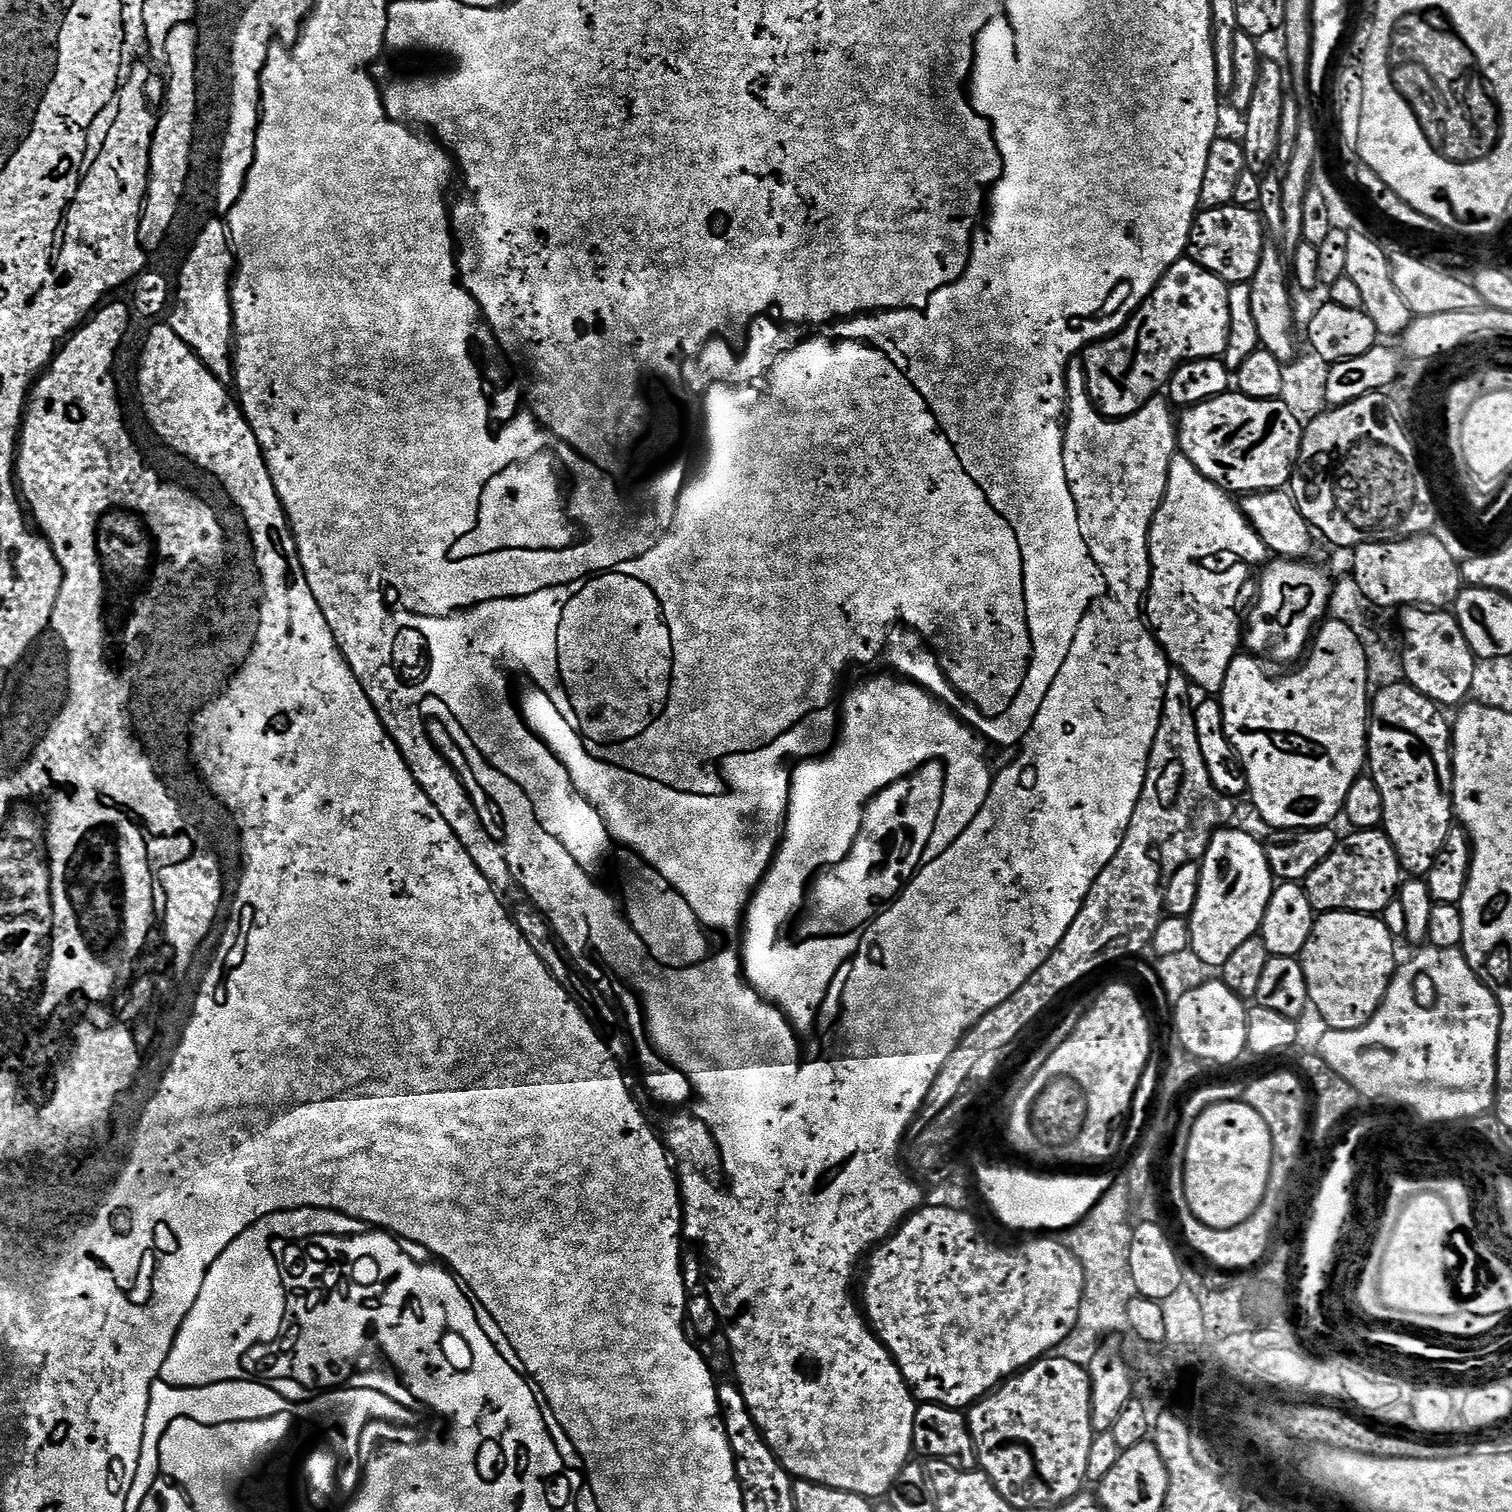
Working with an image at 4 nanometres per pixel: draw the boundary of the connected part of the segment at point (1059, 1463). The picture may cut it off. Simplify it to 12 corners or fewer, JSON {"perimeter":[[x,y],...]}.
{"perimeter":[[1061,1354],[967,1409],[1017,1510],[1081,1495],[1092,1380]]}

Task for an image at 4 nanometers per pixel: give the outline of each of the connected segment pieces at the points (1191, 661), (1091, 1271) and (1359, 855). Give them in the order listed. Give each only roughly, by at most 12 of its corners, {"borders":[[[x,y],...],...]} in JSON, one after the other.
{"borders":[[[1183,454],[1150,526],[1146,623],[1219,694],[1269,548]],[[1097,1211],[1071,1229],[1079,1331],[1125,1331],[1138,1293],[1131,1231]],[[1352,830],[1303,881],[1312,908],[1383,913],[1402,883],[1382,830]]]}

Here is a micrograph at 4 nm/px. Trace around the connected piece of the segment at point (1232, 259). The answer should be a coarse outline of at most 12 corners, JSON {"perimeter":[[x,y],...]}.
{"perimeter":[[1240,202],[1197,212],[1187,259],[1229,286],[1251,282],[1266,243]]}

